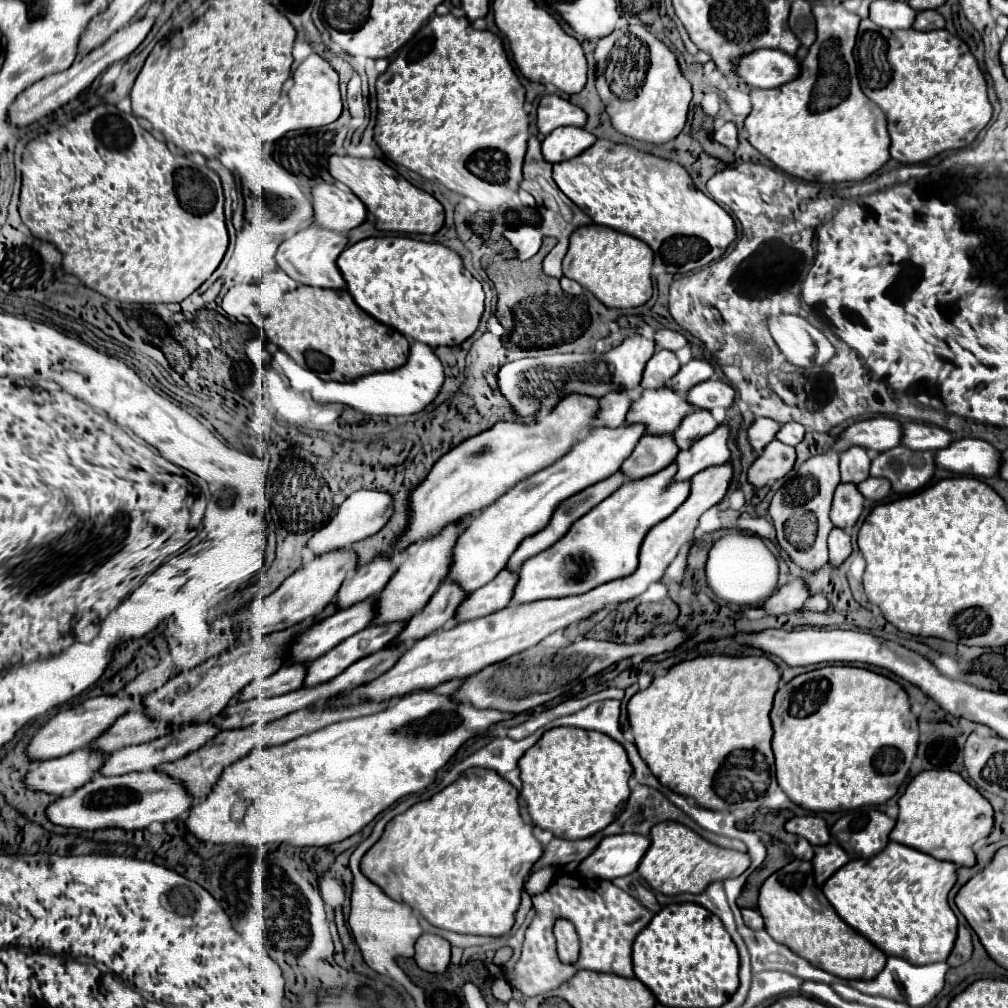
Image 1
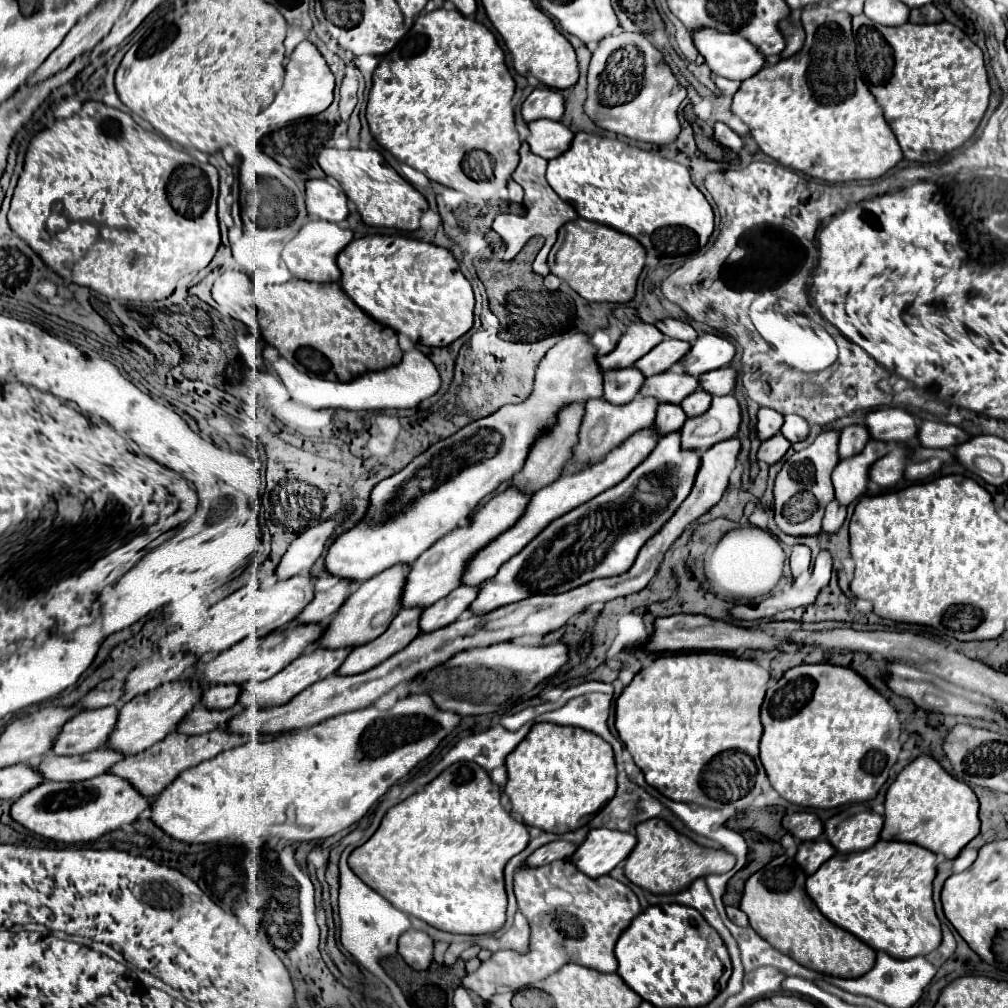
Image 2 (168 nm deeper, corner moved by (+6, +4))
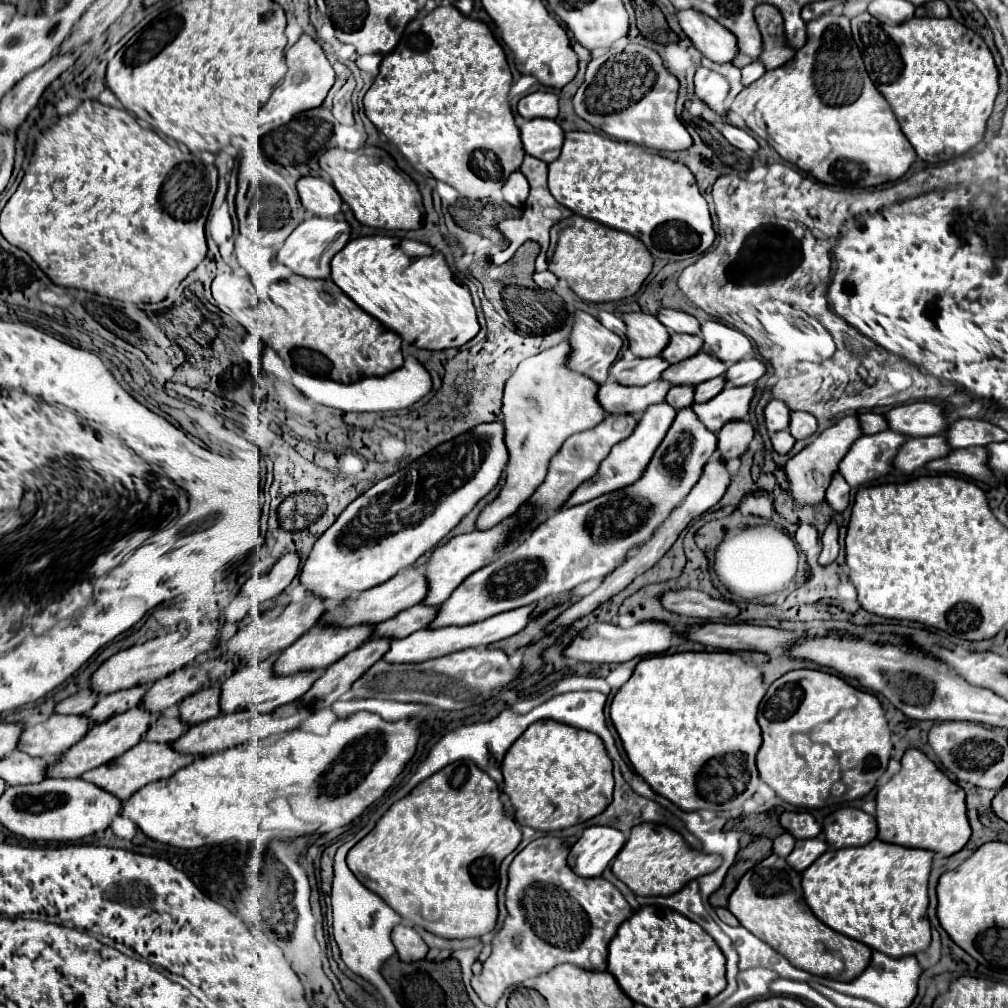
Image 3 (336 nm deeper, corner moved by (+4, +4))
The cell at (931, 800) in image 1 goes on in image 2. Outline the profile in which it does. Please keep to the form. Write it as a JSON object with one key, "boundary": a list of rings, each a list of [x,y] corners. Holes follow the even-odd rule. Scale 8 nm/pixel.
{"boundary":[[[931,755],[913,759],[889,785],[885,795],[885,825],[881,839],[911,841],[933,853],[955,859],[959,851],[979,833],[979,803],[975,793],[953,779]]]}

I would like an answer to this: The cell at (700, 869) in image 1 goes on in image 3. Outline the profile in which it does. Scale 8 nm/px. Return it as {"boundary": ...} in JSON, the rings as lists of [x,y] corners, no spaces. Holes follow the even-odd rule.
{"boundary":[[[641,823],[631,829],[631,835],[613,861],[613,875],[621,879],[635,895],[669,895],[681,891],[691,879],[713,873],[721,865],[721,855],[695,851],[687,841],[667,825]]]}

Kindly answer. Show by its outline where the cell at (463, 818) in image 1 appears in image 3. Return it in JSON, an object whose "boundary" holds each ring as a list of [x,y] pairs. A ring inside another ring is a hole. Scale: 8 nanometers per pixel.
{"boundary":[[[457,761],[393,803],[375,829],[349,851],[347,865],[365,887],[375,891],[403,919],[445,939],[481,937],[497,925],[497,865],[515,851],[519,843],[521,831],[513,819],[505,817],[497,783],[475,763]]]}

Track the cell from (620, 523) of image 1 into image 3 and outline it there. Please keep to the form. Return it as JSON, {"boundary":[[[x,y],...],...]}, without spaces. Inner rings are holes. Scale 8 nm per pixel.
{"boundary":[[[691,407],[681,409],[641,479],[629,487],[587,501],[585,505],[551,513],[521,543],[469,575],[441,605],[433,629],[477,623],[501,611],[559,597],[589,579],[605,579],[627,559],[629,551],[647,543],[655,529],[685,499],[685,495],[689,495],[715,449],[717,437],[705,429]]]}

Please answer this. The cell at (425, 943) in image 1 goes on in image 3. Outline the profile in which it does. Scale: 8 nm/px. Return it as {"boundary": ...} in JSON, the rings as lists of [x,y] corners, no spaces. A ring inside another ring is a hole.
{"boundary":[[[403,923],[397,925],[393,929],[391,939],[395,943],[395,949],[397,949],[397,955],[399,955],[401,961],[415,963],[415,961],[425,959],[427,945],[425,945],[425,941],[421,939],[421,935],[411,925],[403,925]]]}

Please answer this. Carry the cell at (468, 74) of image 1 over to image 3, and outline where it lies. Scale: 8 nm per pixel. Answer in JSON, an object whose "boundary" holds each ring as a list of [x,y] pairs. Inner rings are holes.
{"boundary":[[[453,5],[437,7],[427,13],[425,19],[417,17],[407,27],[399,45],[383,57],[379,75],[375,77],[371,89],[363,97],[365,115],[369,121],[405,155],[405,159],[423,175],[431,175],[447,185],[455,187],[467,199],[485,199],[493,197],[495,191],[503,187],[503,181],[509,173],[517,171],[525,151],[515,127],[513,113],[509,107],[509,89],[511,89],[511,69],[505,57],[503,47],[495,41],[491,29],[483,21],[465,17]],[[475,150],[489,150],[501,161],[501,181],[481,181],[469,169],[469,155]],[[483,183],[487,189],[483,191]]]}

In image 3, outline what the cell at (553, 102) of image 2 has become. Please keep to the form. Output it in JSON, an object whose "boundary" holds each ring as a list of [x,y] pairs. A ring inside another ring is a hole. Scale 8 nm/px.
{"boundary":[[[537,91],[537,93],[529,93],[527,97],[523,97],[517,105],[517,111],[521,117],[525,119],[535,119],[535,117],[547,117],[547,119],[555,119],[559,113],[559,105],[557,105],[557,95],[549,93],[549,91]]]}

